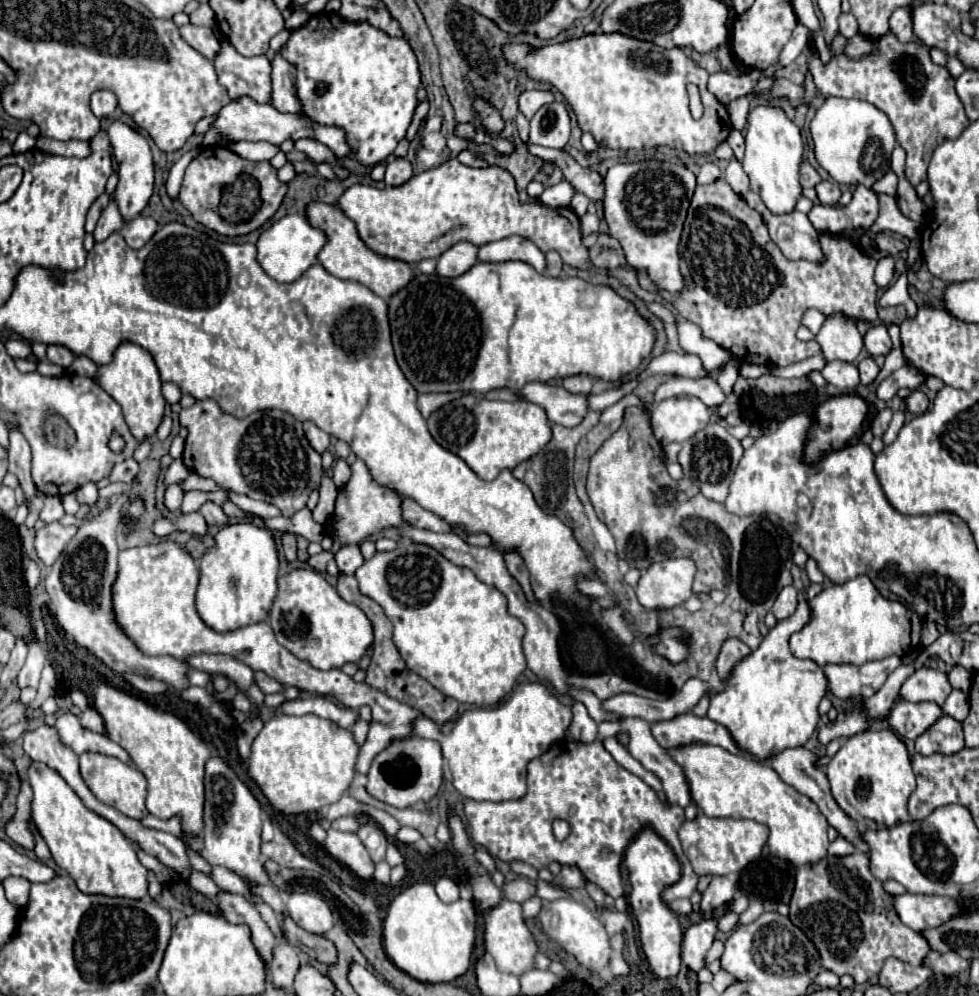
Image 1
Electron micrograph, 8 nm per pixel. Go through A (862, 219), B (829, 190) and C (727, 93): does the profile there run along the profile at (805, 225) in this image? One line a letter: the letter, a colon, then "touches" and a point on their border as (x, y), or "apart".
A: touches (811, 222)
B: apart
C: apart

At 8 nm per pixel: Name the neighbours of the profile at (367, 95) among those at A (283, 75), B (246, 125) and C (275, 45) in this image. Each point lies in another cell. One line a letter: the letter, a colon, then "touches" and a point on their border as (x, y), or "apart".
A: touches (295, 77)
B: touches (334, 126)
C: touches (287, 40)

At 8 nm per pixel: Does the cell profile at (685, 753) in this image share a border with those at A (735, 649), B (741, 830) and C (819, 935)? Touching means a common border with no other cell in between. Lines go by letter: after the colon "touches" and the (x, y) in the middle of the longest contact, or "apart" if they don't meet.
A: apart
B: touches (741, 819)
C: touches (812, 862)

